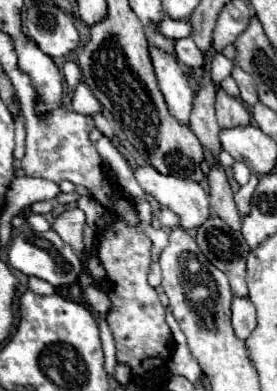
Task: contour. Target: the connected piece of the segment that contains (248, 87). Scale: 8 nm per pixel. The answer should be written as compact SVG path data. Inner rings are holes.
M239 66L233 68L231 76L233 76L233 80L237 82L237 86L239 86L239 90L241 90L241 100L247 102L249 106L253 106L253 104L257 102L257 88L255 88L253 78L251 78L247 72L243 72Z

